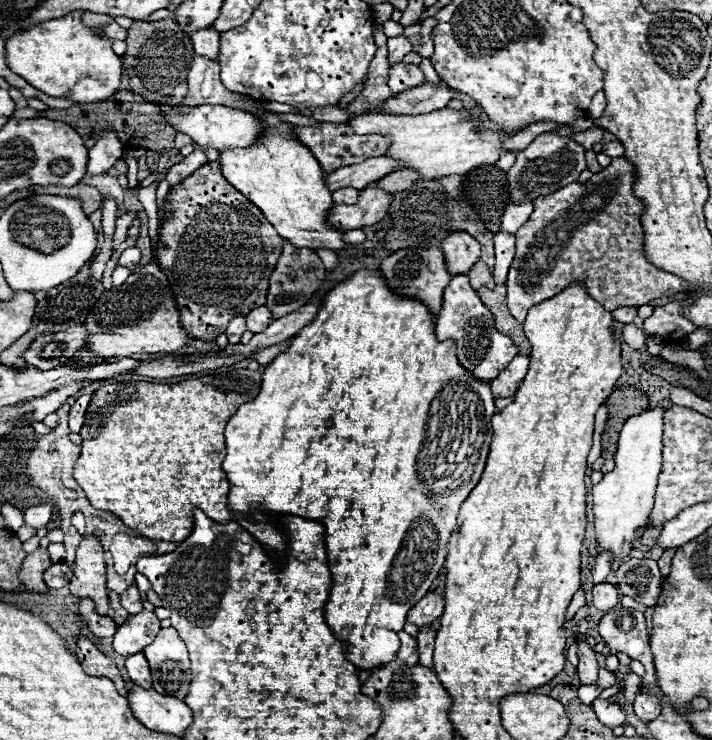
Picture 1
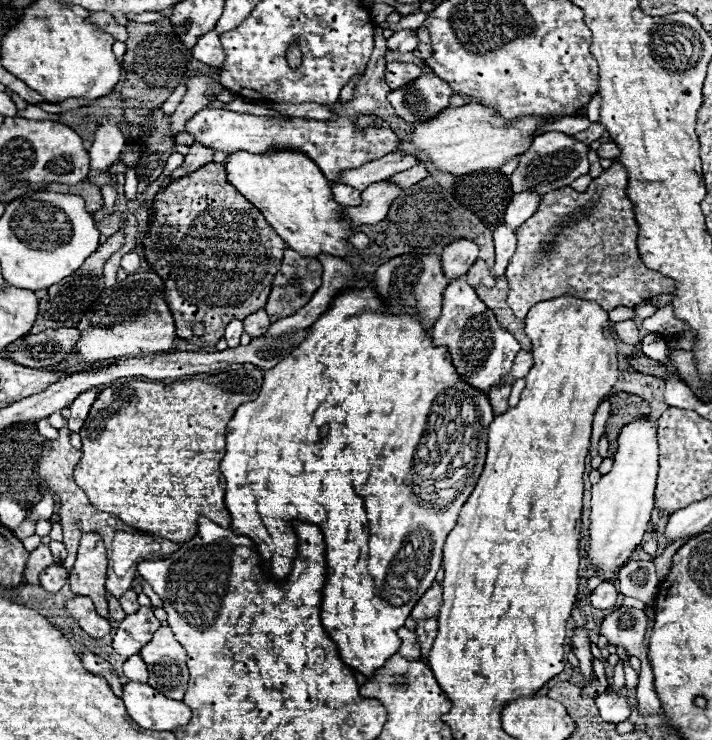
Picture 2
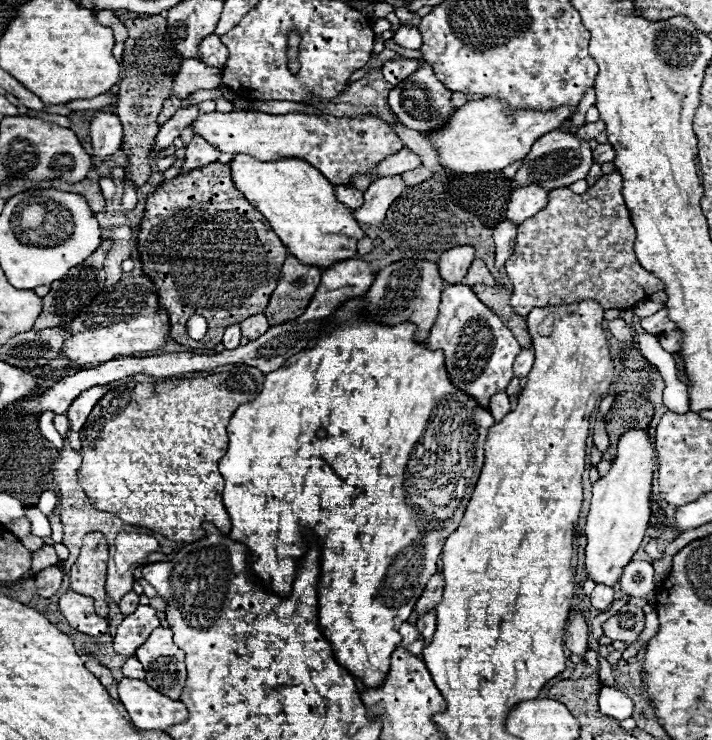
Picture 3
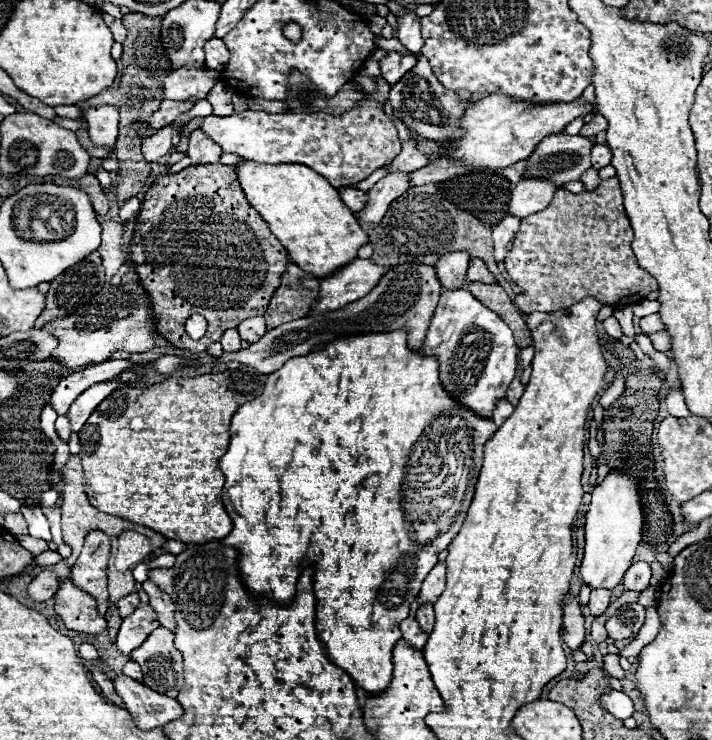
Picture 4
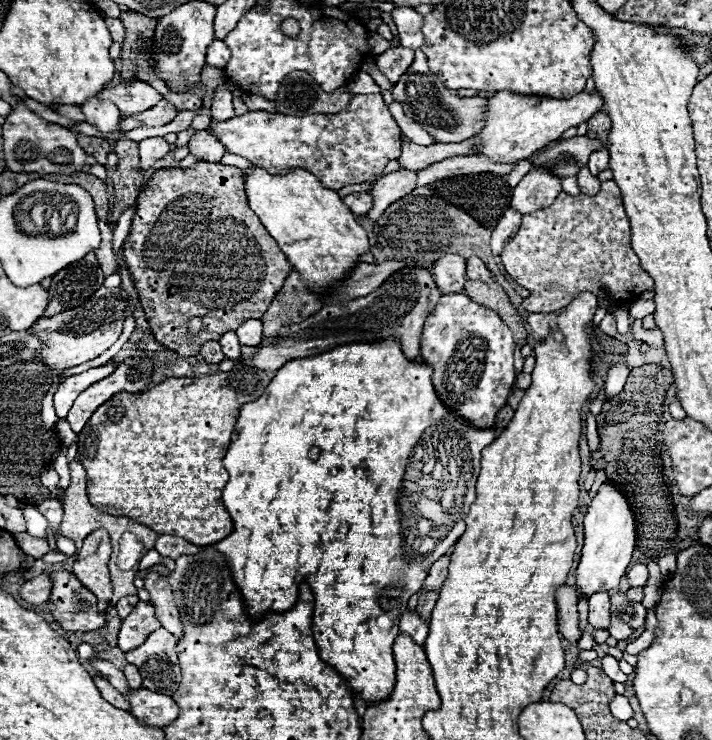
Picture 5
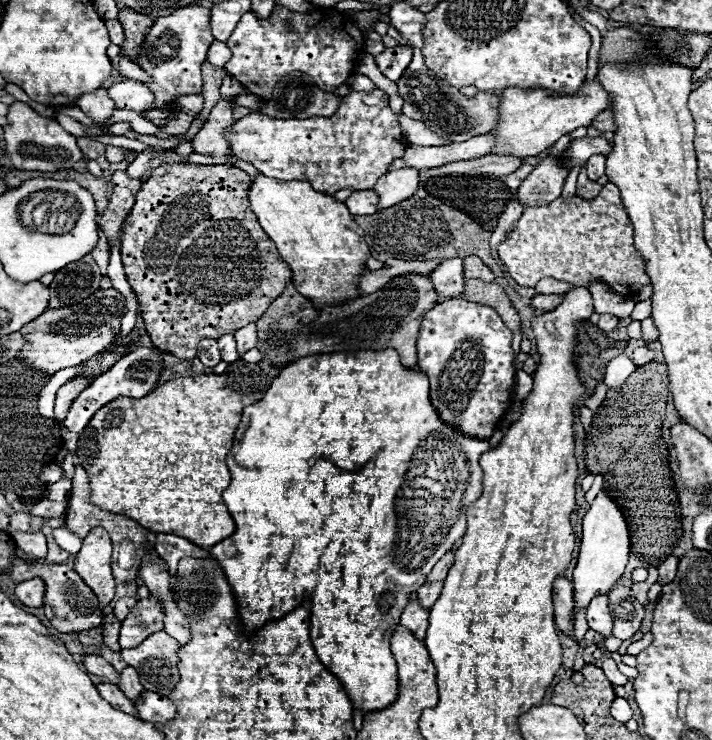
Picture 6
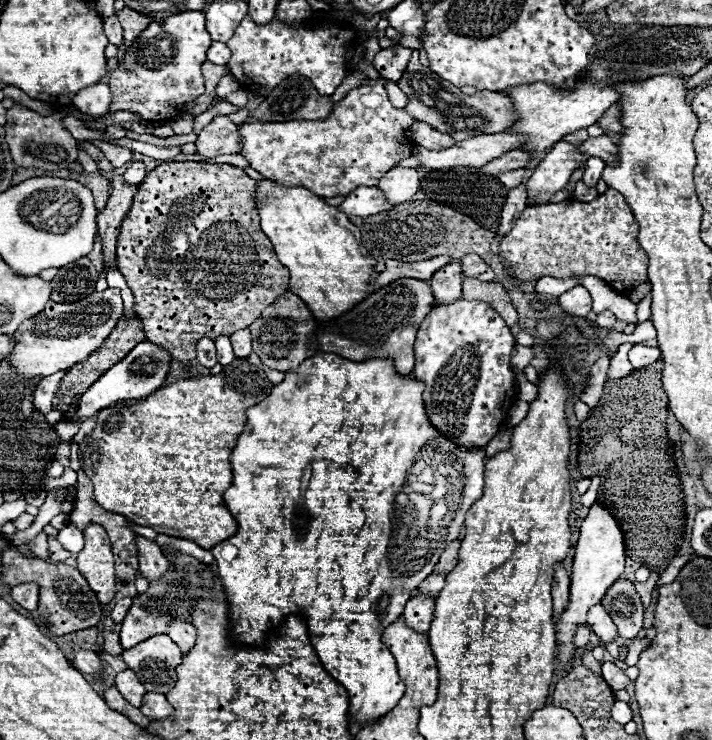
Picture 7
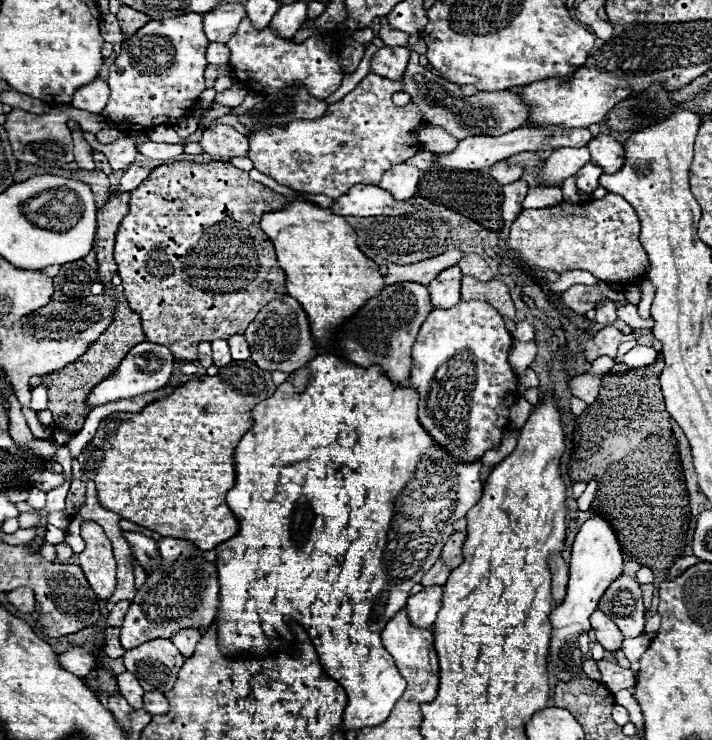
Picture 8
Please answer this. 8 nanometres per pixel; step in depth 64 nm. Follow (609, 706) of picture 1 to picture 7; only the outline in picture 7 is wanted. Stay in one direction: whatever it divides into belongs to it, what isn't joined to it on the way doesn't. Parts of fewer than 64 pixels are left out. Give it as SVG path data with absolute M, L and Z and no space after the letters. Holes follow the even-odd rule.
M616 700L616 704L612 706L612 718L618 722L618 724L626 724L626 722L630 722L632 720L632 710L630 710L630 706L626 704L626 702L622 702L622 700Z

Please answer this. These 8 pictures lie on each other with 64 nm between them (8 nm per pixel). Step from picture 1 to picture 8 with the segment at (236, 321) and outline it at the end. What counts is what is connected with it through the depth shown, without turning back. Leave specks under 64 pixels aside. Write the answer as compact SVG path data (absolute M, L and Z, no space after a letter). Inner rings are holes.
M214 340L212 342L212 358L214 358L214 364L218 368L230 364L230 348L228 348L228 342L226 340Z

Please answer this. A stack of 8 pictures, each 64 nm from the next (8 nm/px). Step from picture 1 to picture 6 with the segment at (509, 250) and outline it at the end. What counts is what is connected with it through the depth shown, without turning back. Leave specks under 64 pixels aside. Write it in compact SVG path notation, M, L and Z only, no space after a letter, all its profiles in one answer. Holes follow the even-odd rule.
M512 198L510 204L508 204L508 206L504 208L504 212L500 214L498 224L496 224L494 232L492 232L492 238L490 238L490 248L492 248L492 250L496 250L498 244L500 244L500 240L504 240L504 238L516 228L522 212L524 212L524 208L516 202L516 198Z

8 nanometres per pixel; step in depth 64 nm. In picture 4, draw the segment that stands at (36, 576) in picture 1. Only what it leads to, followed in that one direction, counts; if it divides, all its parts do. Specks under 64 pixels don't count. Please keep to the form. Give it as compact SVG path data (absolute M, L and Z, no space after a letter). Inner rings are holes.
M46 550L46 552L38 554L38 556L34 556L36 566L42 566L42 568L48 568L52 564L58 564L60 560L62 560L62 556L58 552L54 552L54 550Z

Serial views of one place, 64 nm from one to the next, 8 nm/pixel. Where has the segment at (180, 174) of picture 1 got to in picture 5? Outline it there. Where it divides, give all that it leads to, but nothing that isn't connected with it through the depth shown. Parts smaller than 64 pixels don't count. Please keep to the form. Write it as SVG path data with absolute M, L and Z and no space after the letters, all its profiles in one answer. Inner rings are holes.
M196 130L194 136L190 138L190 154L204 160L204 162L220 162L220 158L224 156L224 146L220 146L220 142L216 142L216 138L212 138L212 134L208 134L208 130Z

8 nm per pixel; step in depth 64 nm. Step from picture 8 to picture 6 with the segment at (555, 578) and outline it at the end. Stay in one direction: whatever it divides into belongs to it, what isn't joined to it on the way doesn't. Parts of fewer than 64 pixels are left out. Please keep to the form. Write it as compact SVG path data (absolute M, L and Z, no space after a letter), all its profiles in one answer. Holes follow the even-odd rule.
M564 576L554 582L554 618L560 632L574 636L574 588Z

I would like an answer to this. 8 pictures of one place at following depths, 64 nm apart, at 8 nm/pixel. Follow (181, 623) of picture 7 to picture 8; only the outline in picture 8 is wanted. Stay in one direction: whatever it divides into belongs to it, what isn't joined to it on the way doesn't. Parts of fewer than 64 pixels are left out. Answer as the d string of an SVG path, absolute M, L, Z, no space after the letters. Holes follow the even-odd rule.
M192 628L178 630L178 632L172 636L172 642L176 644L176 648L178 648L186 658L194 652L198 640L200 640L200 630L192 630Z

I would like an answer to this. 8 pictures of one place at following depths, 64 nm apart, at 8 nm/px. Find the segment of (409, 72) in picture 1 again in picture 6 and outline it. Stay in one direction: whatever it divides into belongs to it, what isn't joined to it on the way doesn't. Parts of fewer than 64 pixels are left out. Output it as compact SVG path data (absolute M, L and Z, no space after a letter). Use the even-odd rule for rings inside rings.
M396 46L396 48L386 48L382 54L376 56L376 64L382 70L382 74L394 82L400 80L404 70L408 68L412 60L412 48L410 46Z

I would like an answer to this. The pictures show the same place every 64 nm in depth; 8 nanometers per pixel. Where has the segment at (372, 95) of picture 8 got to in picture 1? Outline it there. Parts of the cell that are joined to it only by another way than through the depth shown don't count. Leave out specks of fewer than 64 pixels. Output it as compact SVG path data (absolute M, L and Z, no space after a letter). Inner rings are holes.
M162 102L158 108L160 108L164 120L176 132L190 136L198 146L204 146L204 148L216 148L216 150L244 148L244 146L254 144L256 142L254 138L260 134L260 124L258 124L256 116L250 112L236 110L236 108L228 108L228 106L220 106L220 104L200 104L200 106L190 108L190 112L186 112L186 114L180 112L180 104L168 106L166 102ZM324 122L320 126L310 126L310 128L296 126L296 134L298 134L300 142L312 150L316 160L322 164L324 172L332 172L340 166L352 166L356 162L364 162L364 158L384 156L384 150L388 150L388 138L384 138L380 134L358 136L352 130L348 130L348 122L346 124L328 124L328 122Z

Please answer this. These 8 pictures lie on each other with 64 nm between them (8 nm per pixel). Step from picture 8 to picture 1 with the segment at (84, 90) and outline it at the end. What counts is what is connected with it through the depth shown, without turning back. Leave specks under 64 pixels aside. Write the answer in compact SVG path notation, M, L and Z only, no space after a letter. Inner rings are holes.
M112 130L104 132L102 138L94 144L94 148L90 148L86 176L106 174L120 156L122 156L122 144L120 144L116 132L112 132Z

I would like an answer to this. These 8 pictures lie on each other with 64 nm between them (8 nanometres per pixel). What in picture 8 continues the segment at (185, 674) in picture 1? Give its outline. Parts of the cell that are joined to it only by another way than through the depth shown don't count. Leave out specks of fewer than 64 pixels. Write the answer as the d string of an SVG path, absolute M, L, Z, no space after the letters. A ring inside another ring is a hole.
M154 638L124 654L126 670L136 674L146 692L170 692L184 656L168 638Z

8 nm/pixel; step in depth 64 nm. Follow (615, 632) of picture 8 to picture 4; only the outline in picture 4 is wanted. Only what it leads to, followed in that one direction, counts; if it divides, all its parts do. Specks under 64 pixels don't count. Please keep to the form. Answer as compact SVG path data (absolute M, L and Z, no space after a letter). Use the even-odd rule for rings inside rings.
M606 588L592 590L592 594L590 594L590 602L588 602L592 616L600 616L600 614L604 614L604 610L608 608L610 602L612 602L612 594L610 594L610 590L606 590Z

